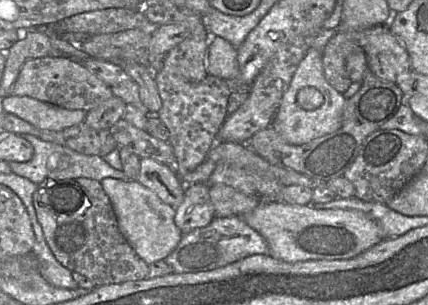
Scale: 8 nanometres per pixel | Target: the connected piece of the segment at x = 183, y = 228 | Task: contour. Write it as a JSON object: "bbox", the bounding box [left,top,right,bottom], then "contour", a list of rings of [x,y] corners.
{"bbox":[174,183,214,235],"contour":[[[206,183],[186,185],[183,202],[175,209],[174,223],[183,235],[207,226],[214,219],[214,207]]]}

